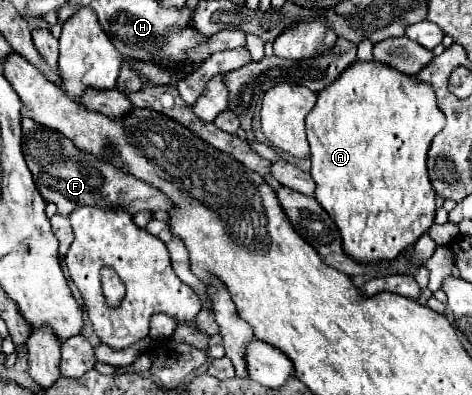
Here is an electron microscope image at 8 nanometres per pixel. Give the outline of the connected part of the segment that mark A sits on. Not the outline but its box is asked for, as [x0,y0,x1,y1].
[307,61,445,263]

